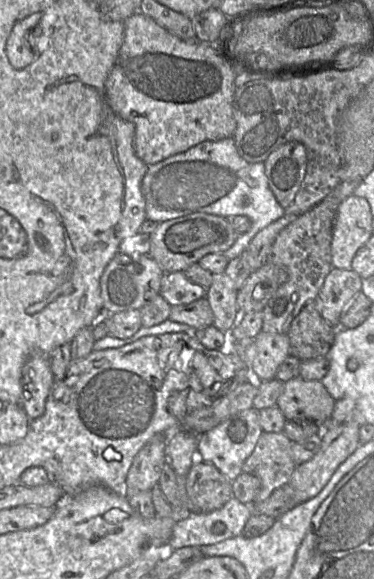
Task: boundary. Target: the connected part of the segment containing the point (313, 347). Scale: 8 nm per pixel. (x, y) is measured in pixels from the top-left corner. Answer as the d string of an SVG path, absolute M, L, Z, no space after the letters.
M316 301L308 302L288 330L290 355L301 361L326 357L336 330L322 317Z

